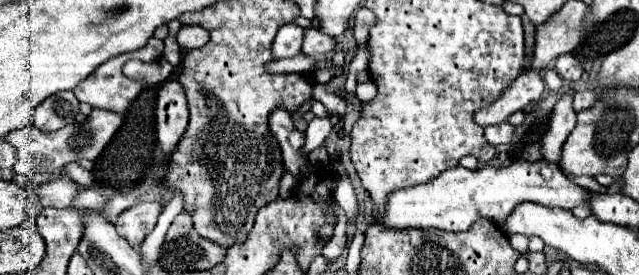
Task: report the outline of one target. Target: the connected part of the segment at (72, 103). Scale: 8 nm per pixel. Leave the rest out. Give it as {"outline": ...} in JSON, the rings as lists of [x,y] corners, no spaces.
{"outline":[[[61,91],[53,97],[47,97],[33,115],[33,123],[37,127],[45,127],[45,131],[59,131],[65,125],[75,123],[79,115],[79,101],[73,91]]]}

